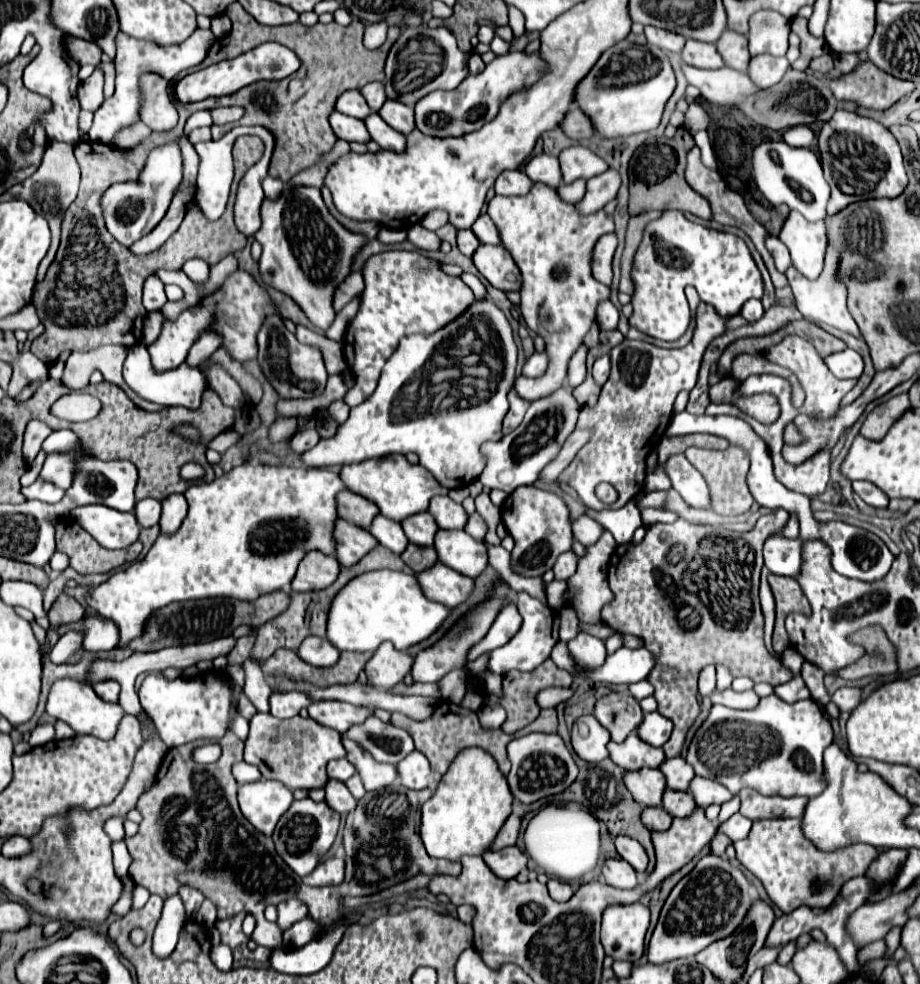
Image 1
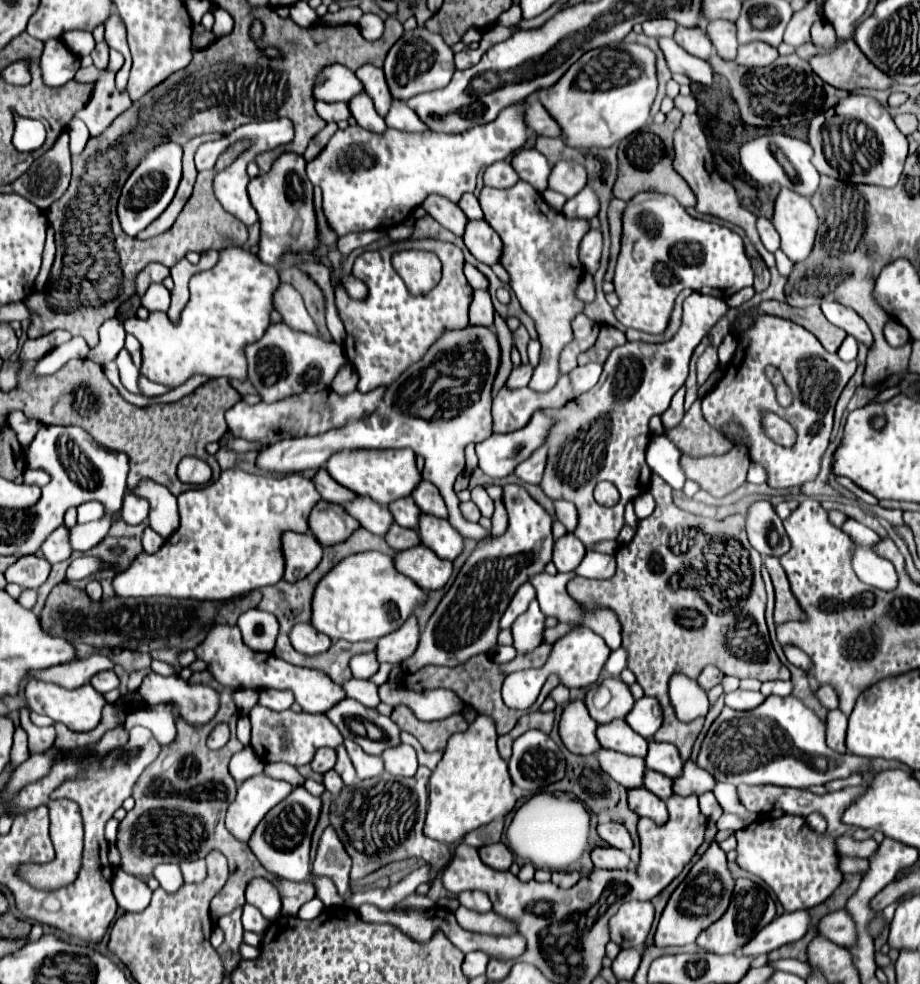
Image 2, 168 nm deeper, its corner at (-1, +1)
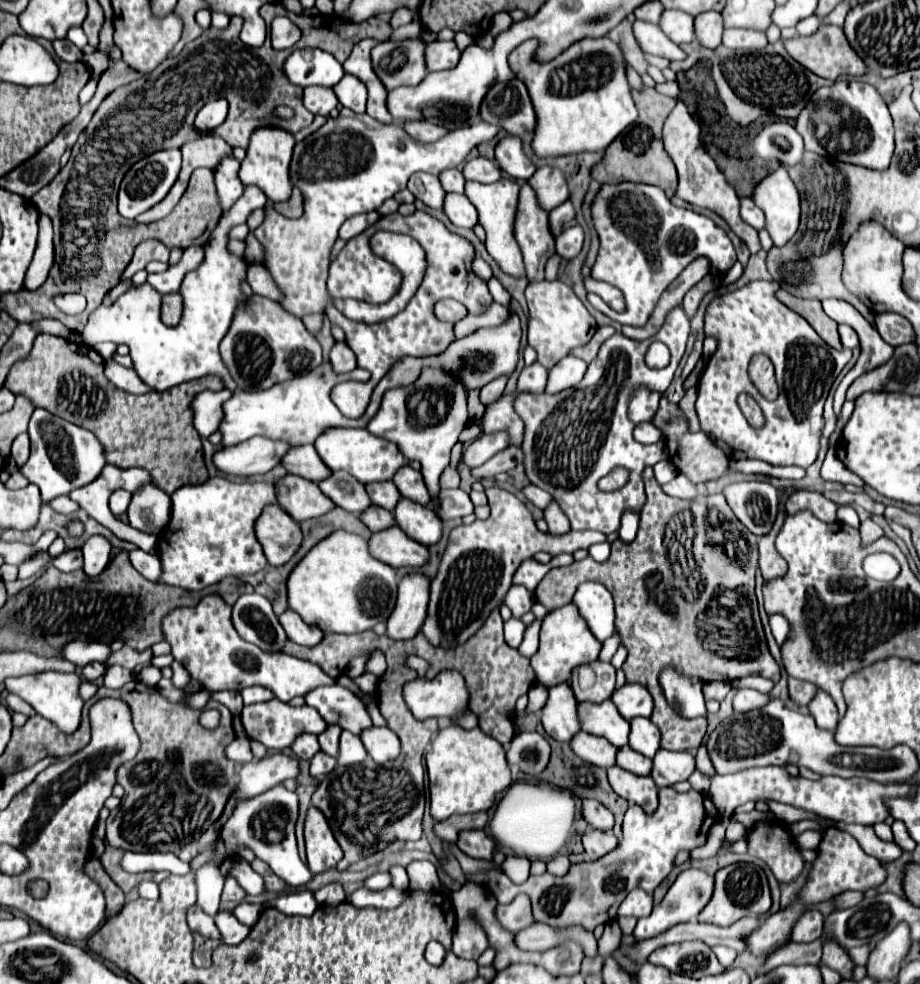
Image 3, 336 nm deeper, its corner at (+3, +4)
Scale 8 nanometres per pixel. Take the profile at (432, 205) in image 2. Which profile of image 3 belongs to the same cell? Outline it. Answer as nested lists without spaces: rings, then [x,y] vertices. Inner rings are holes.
[[[422,171],[412,175],[412,179],[408,181],[408,189],[414,193],[416,199],[422,199],[428,207],[442,209],[442,201],[444,201],[446,191],[440,187],[440,181],[436,175],[428,175]]]

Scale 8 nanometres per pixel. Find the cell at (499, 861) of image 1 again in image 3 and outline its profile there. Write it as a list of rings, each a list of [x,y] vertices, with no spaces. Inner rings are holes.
[[[460,831],[456,845],[460,851],[474,859],[492,859],[492,853],[496,851],[494,839],[484,831]]]

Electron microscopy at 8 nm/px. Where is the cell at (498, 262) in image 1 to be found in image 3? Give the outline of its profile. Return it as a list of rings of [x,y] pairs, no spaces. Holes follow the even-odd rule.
[[[448,195],[444,197],[444,213],[456,227],[472,229],[478,223],[476,207],[468,201],[466,195]]]

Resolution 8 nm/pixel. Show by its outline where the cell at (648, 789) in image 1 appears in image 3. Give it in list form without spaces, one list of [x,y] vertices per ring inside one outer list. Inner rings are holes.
[[[584,731],[576,733],[576,739],[570,739],[572,751],[580,755],[580,759],[594,763],[598,767],[612,767],[616,763],[616,747],[608,743],[604,737],[588,735]]]

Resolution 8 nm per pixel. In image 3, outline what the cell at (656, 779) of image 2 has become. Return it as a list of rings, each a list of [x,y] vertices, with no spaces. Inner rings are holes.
[[[618,747],[616,765],[630,771],[630,773],[636,773],[636,775],[650,775],[652,761],[644,755],[632,751],[632,747]]]

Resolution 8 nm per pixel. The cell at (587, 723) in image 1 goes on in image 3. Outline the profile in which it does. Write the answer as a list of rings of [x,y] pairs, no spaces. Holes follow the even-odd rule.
[[[568,683],[548,687],[548,699],[540,711],[540,721],[544,731],[556,741],[570,741],[580,731],[576,697]]]

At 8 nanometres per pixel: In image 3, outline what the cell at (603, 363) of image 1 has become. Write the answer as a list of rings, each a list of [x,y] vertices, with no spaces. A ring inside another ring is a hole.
[[[566,355],[564,359],[560,359],[552,369],[550,369],[550,375],[548,375],[548,385],[546,385],[546,391],[548,393],[558,393],[562,389],[568,389],[568,387],[576,387],[580,383],[580,379],[584,377],[586,373],[586,363],[574,355]]]

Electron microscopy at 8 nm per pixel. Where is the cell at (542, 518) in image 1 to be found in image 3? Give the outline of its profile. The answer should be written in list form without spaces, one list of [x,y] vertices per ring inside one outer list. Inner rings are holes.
[[[498,487],[486,489],[486,495],[490,517],[450,531],[448,547],[432,579],[424,635],[436,647],[450,649],[466,643],[484,625],[490,611],[502,605],[512,585],[512,575],[524,559],[532,559],[538,551],[552,556],[574,554],[576,549],[588,549],[594,543],[607,540],[606,535],[598,531],[568,531],[566,535],[542,533],[536,529],[528,507],[516,495]]]

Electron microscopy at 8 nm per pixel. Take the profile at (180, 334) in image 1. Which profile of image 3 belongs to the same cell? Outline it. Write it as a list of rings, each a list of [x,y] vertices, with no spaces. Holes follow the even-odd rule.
[[[244,187],[242,197],[232,205],[230,211],[220,217],[210,241],[204,245],[206,257],[202,265],[196,271],[186,273],[180,285],[182,317],[176,327],[166,327],[160,319],[162,293],[158,293],[150,283],[142,283],[136,287],[132,285],[116,299],[112,307],[98,307],[90,315],[88,325],[82,331],[84,343],[90,347],[104,341],[112,341],[116,345],[126,343],[130,347],[132,365],[138,377],[154,391],[166,391],[174,385],[206,375],[218,375],[224,381],[224,387],[234,391],[236,383],[220,359],[218,345],[232,323],[236,305],[244,301],[240,281],[246,279],[246,261],[226,249],[228,231],[232,225],[246,223],[250,211],[264,207],[266,201],[267,197],[260,191],[260,187]]]

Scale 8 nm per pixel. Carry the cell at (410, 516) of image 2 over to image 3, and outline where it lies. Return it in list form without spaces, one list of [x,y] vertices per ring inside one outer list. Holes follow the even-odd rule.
[[[388,481],[388,483],[368,483],[366,491],[368,491],[368,497],[372,499],[374,505],[380,505],[388,511],[392,511],[402,497],[392,481]]]

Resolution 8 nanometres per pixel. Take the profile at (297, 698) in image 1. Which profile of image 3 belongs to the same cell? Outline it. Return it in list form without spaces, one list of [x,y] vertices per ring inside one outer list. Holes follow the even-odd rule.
[[[248,687],[248,689],[242,689],[240,691],[242,699],[244,699],[244,705],[252,705],[252,703],[260,703],[260,701],[266,701],[266,699],[272,699],[272,691],[264,689],[264,687]]]

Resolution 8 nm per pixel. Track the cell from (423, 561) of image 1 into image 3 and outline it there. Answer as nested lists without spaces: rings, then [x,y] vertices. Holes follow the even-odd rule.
[[[368,507],[368,511],[364,511],[364,515],[360,517],[360,521],[370,529],[370,531],[382,531],[386,527],[392,527],[396,525],[394,523],[394,517],[390,511],[384,511],[382,507]]]

